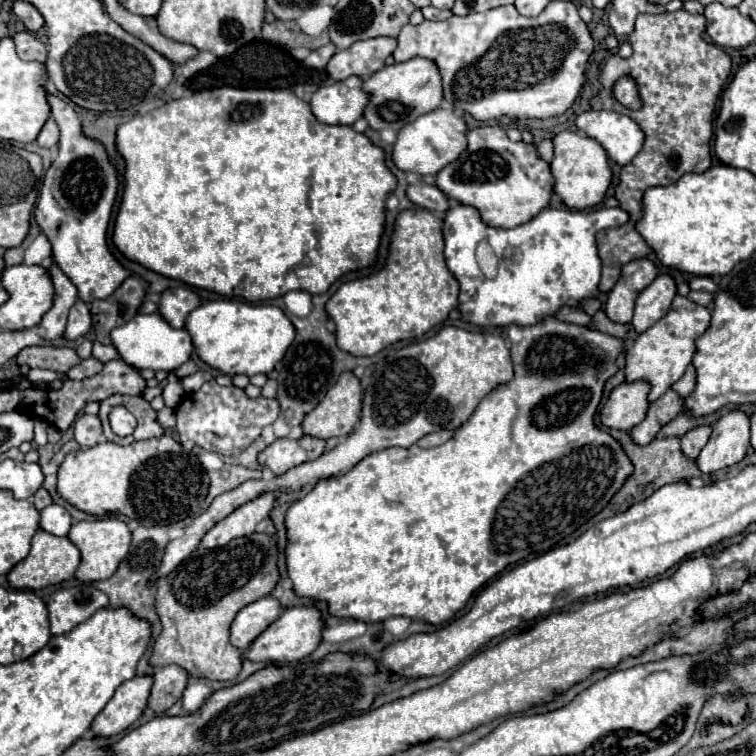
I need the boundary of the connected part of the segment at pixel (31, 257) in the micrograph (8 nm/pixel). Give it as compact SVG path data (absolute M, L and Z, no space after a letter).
M40 233L32 241L32 245L26 249L24 263L26 265L40 265L44 269L48 269L52 265L52 243L48 241L48 237L44 233Z

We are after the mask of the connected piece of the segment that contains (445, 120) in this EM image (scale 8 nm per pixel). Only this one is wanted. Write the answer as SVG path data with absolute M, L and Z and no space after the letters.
M436 109L420 119L408 123L398 131L398 139L394 143L392 161L402 171L416 171L420 175L436 175L448 163L456 161L468 147L466 139L468 127L462 117L458 117L452 109Z

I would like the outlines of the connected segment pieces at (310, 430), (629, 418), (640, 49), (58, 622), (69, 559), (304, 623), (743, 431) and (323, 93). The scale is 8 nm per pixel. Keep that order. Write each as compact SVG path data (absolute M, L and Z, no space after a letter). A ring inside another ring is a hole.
M342 373L336 385L324 399L304 417L302 429L306 435L330 439L346 437L360 419L362 387L352 373Z
M634 381L634 383L618 385L610 393L602 409L602 415L600 415L602 423L612 429L630 431L632 427L636 427L638 423L646 419L646 413L650 407L648 393L650 393L648 381Z
M686 11L662 13L662 15L638 15L632 37L634 55L620 59L612 55L600 75L602 91L592 99L594 109L606 109L624 113L634 119L646 135L642 151L622 167L620 185L616 187L616 199L620 207L628 211L630 219L626 225L604 229L596 235L600 259L602 259L602 281L600 291L610 291L620 279L620 271L634 259L648 257L652 249L642 239L636 223L644 211L644 191L656 185L672 185L684 173L704 173L710 169L710 139L712 139L712 115L716 109L718 93L724 89L730 77L730 57L724 49L702 39L702 27L706 25L704 15L690 15ZM620 75L632 75L638 81L642 107L638 111L622 107L612 99L612 83Z
M80 585L56 591L52 595L52 601L48 601L52 635L62 635L72 631L76 625L90 619L98 609L106 605L108 597L92 585Z
M40 529L32 537L32 549L30 549L28 557L22 559L8 573L8 581L16 589L36 591L36 589L42 589L42 587L48 587L48 585L58 585L58 583L62 583L66 579L72 579L78 565L80 565L80 551L68 537L56 537L56 535Z
M314 605L308 607L288 607L282 611L280 619L272 623L248 649L244 657L252 661L266 661L266 663L294 663L310 655L322 641L322 631L324 631L324 621L322 621L322 611Z
M732 409L714 423L710 441L700 451L696 463L702 473L714 473L738 463L750 447L750 417Z
M348 77L344 81L323 84L312 95L312 113L320 123L328 125L352 125L364 115L370 101L370 93L362 89L360 77Z

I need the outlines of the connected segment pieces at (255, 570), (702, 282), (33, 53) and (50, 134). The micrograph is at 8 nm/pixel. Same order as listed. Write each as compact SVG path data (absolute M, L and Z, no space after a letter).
M252 533L240 539L232 539L228 545L218 549L198 549L186 561L182 561L170 575L158 581L156 591L156 611L162 621L162 633L154 643L154 651L150 663L154 667L164 665L180 665L190 675L216 679L216 681L230 681L236 679L242 671L242 651L230 643L230 625L236 613L254 603L260 597L272 593L280 579L278 573L278 543L274 535L268 533Z
M692 277L690 281L690 289L702 289L702 291L716 291L716 283L710 277Z
M30 31L16 33L16 53L24 61L40 61L40 63L44 63L48 55L46 45Z
M48 119L46 125L42 127L36 143L40 147L46 147L46 149L52 149L58 145L58 127L56 127L56 121L54 119Z

